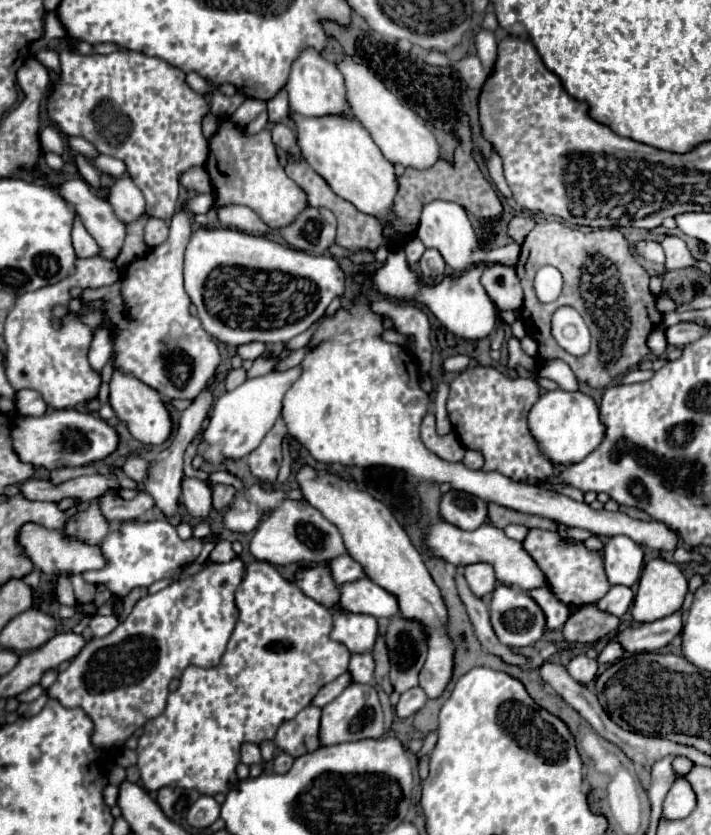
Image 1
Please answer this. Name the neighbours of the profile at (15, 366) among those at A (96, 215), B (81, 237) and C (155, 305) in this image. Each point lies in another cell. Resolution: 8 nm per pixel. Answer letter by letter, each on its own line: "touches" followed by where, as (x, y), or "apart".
A: touches (105, 259)
B: touches (87, 257)
C: touches (66, 316)

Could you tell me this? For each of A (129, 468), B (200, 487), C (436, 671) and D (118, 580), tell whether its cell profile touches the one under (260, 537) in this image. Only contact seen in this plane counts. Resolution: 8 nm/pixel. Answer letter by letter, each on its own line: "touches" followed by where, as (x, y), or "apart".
A: apart
B: apart
C: touches (328, 520)
D: apart

